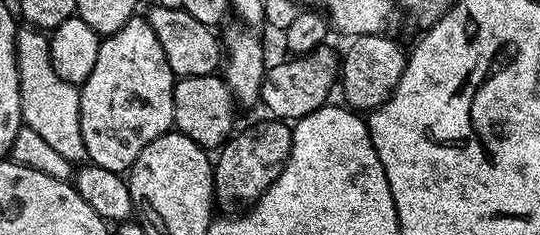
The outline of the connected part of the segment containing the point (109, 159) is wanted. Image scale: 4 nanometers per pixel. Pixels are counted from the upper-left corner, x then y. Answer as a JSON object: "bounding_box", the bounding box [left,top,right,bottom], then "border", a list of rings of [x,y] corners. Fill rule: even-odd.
{"bounding_box":[79,17,174,175],"border":[[[131,17],[119,32],[102,37],[95,69],[79,90],[85,158],[107,172],[124,175],[130,170],[151,140],[174,129],[174,81],[171,64],[163,56],[163,44],[159,44],[148,17]]]}

